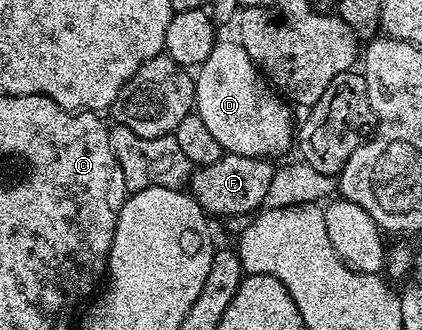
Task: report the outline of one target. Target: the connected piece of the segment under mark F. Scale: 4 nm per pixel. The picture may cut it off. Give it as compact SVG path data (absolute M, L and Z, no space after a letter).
M225 153L214 165L196 167L190 180L190 194L209 216L248 217L265 206L270 181L277 168L267 158Z

